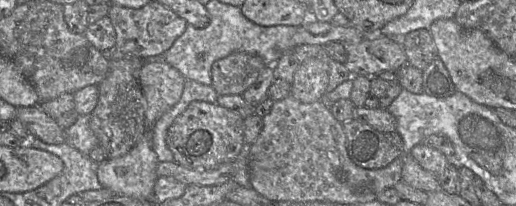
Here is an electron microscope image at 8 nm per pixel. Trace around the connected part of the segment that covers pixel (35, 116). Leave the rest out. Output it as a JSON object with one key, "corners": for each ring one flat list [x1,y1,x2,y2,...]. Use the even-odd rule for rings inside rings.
{"corners":[[39,105,17,107,16,119,23,123,32,136,47,144,65,143,65,130,46,114]]}

